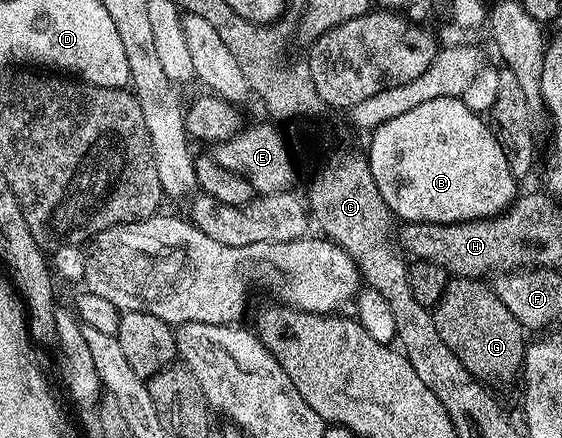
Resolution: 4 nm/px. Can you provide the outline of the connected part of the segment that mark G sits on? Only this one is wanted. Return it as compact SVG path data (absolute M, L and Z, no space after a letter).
M455 278L448 283L443 297L433 309L437 334L441 334L441 342L449 346L457 354L457 358L480 382L486 382L488 385L495 386L498 380L511 380L520 375L523 366L523 354L525 351L525 329L522 324L509 314L505 302L497 298L494 287L490 283L484 282L479 278Z

